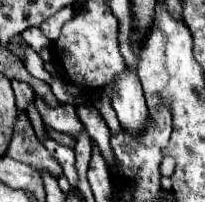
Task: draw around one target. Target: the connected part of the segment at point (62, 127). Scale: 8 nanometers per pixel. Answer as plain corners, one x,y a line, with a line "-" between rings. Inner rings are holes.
35,96
35,108
39,112
39,116
43,118
43,124
57,130
57,132
65,132
65,134
73,134
75,138
79,136
83,124
77,118
75,106
71,104
61,104
57,108
51,108
43,102
43,98

